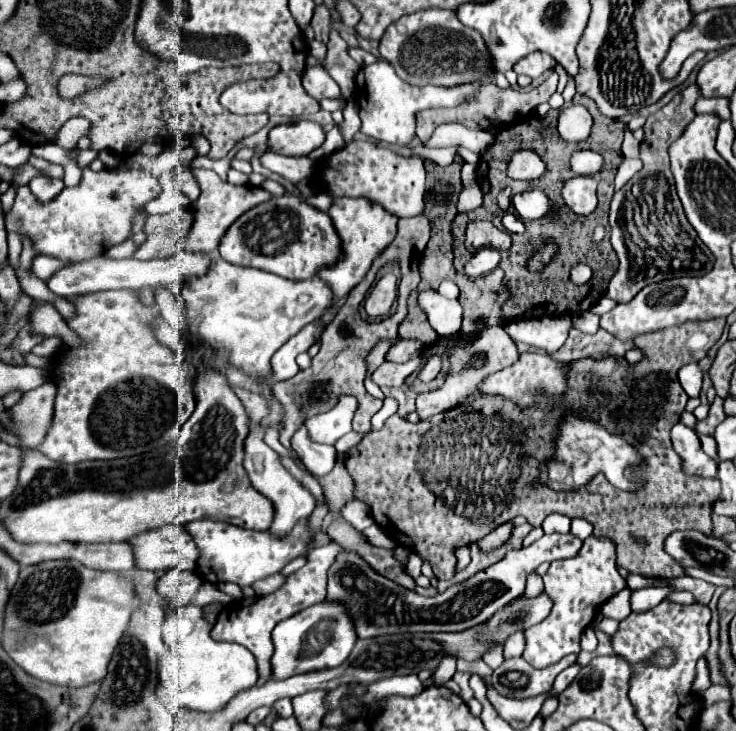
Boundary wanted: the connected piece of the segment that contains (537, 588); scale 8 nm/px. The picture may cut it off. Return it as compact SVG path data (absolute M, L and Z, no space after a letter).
M529 574L527 577L524 595L532 598L540 594L544 590L542 577L537 574Z

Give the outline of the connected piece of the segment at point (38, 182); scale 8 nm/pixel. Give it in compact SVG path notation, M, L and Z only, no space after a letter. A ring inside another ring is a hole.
M36 176L30 182L30 190L36 196L38 202L50 202L52 198L56 198L64 188L62 180L54 180L54 178L46 178L46 176Z

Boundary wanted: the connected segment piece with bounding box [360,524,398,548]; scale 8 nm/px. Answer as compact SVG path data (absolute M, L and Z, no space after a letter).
M372 524L370 528L362 530L360 534L364 536L364 540L366 540L368 544L378 546L378 548L396 548L396 546L398 546L398 544L396 544L396 542L378 526L378 524Z

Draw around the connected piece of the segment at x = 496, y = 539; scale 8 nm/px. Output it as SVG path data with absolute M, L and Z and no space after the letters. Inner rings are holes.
M502 524L502 526L498 526L492 534L484 536L482 540L478 540L476 544L478 544L478 548L480 548L482 552L492 552L492 550L500 548L500 546L510 538L510 532L512 532L512 524Z

